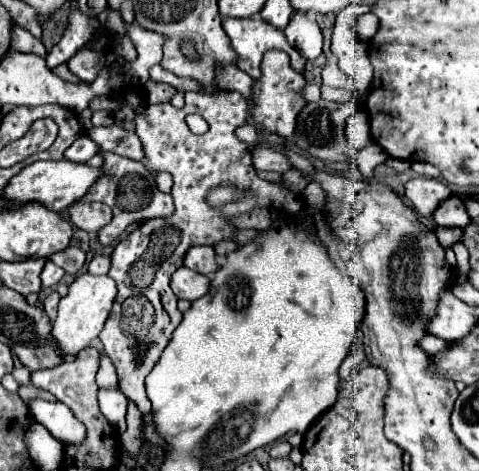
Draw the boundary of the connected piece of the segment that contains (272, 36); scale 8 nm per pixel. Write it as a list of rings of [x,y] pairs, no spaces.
[[[251,17],[251,19],[225,19],[223,29],[231,41],[233,51],[237,53],[237,67],[251,75],[253,79],[259,77],[259,65],[263,59],[263,53],[269,49],[281,49],[289,55],[291,67],[297,73],[305,73],[305,63],[307,59],[293,49],[283,31],[261,21],[261,17]]]

